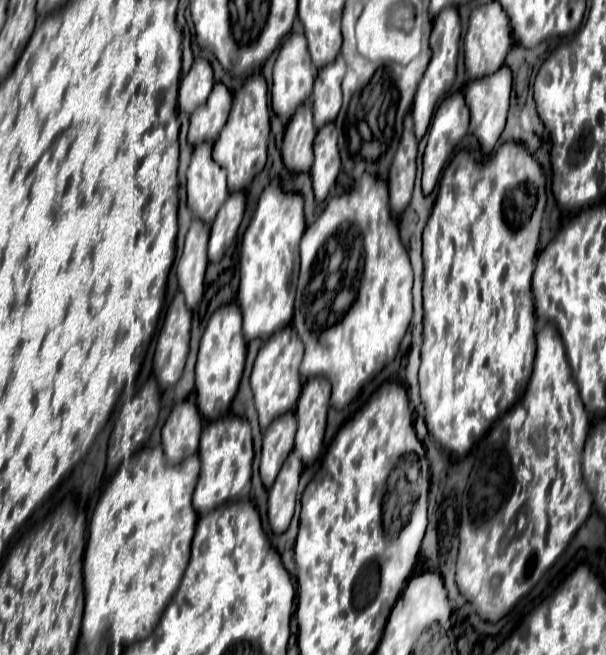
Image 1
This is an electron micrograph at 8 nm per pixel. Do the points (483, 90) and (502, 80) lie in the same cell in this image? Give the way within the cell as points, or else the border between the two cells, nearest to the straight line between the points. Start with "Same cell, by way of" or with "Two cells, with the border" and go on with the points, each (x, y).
Same cell, by way of (491, 82)

